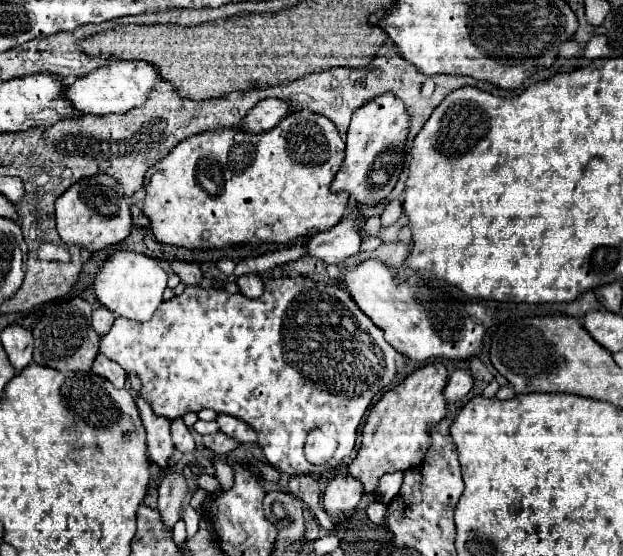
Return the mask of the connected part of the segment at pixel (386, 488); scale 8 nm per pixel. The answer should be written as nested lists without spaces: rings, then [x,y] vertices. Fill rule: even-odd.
[[[388,473],[380,479],[378,489],[376,489],[376,497],[384,503],[390,503],[394,499],[394,495],[398,493],[400,485],[402,485],[402,475],[404,473]]]

